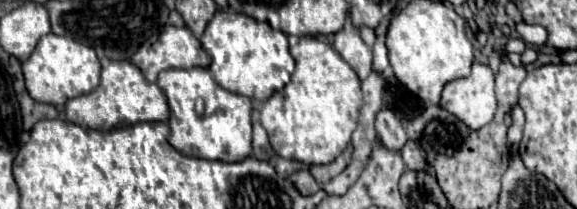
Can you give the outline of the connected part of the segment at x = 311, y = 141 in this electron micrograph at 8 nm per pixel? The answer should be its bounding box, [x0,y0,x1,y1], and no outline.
[261,37,363,165]

